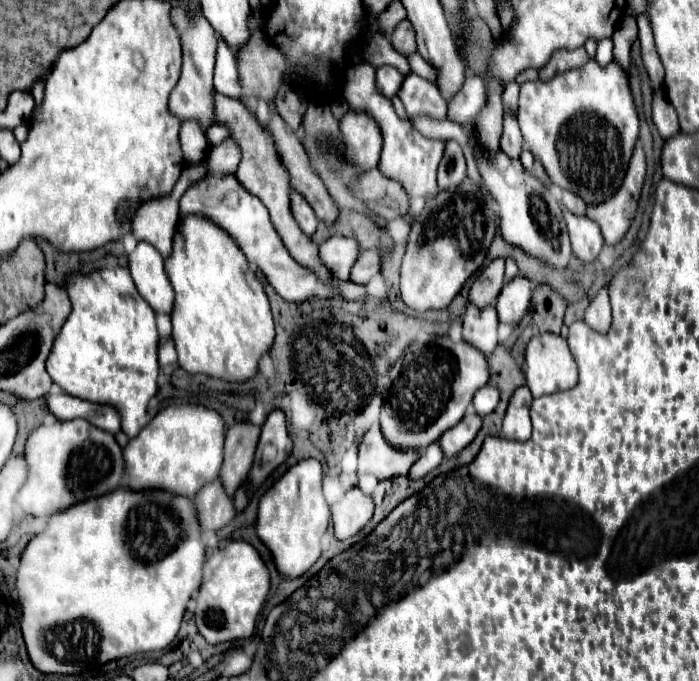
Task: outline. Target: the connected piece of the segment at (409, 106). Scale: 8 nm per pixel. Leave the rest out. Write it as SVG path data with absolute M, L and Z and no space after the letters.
M408 74L398 96L404 102L404 108L410 118L420 114L426 114L430 118L446 118L446 102L442 100L436 84L426 78Z

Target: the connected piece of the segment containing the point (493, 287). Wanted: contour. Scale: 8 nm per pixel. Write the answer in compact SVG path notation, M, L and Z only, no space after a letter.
M496 258L472 282L468 294L470 302L478 308L494 304L496 296L500 294L502 282L504 282L504 258Z

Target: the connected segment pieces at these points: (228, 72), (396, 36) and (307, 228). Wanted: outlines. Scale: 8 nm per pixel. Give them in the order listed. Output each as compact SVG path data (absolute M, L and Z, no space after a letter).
M216 34L216 40L218 40L218 48L216 48L216 66L214 66L214 88L224 96L240 98L242 88L238 86L234 50L228 48L222 36Z
M402 20L396 26L396 30L392 32L390 42L404 56L408 56L410 52L416 52L416 30L414 30L412 22L410 20Z
M296 190L290 192L290 210L292 210L292 216L294 220L298 222L298 226L306 232L306 236L314 234L316 226L318 226L318 220L316 220L316 214L312 212L310 204L304 200L304 196L300 196Z

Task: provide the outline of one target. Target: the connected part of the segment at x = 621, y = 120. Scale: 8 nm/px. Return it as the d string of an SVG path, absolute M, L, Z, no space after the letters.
M590 60L582 68L556 74L550 82L524 82L520 86L518 122L526 148L532 152L534 158L542 162L550 180L556 186L584 198L586 204L600 204L612 198L614 192L620 188L640 128L628 74L616 60L606 66L600 66L598 62Z

